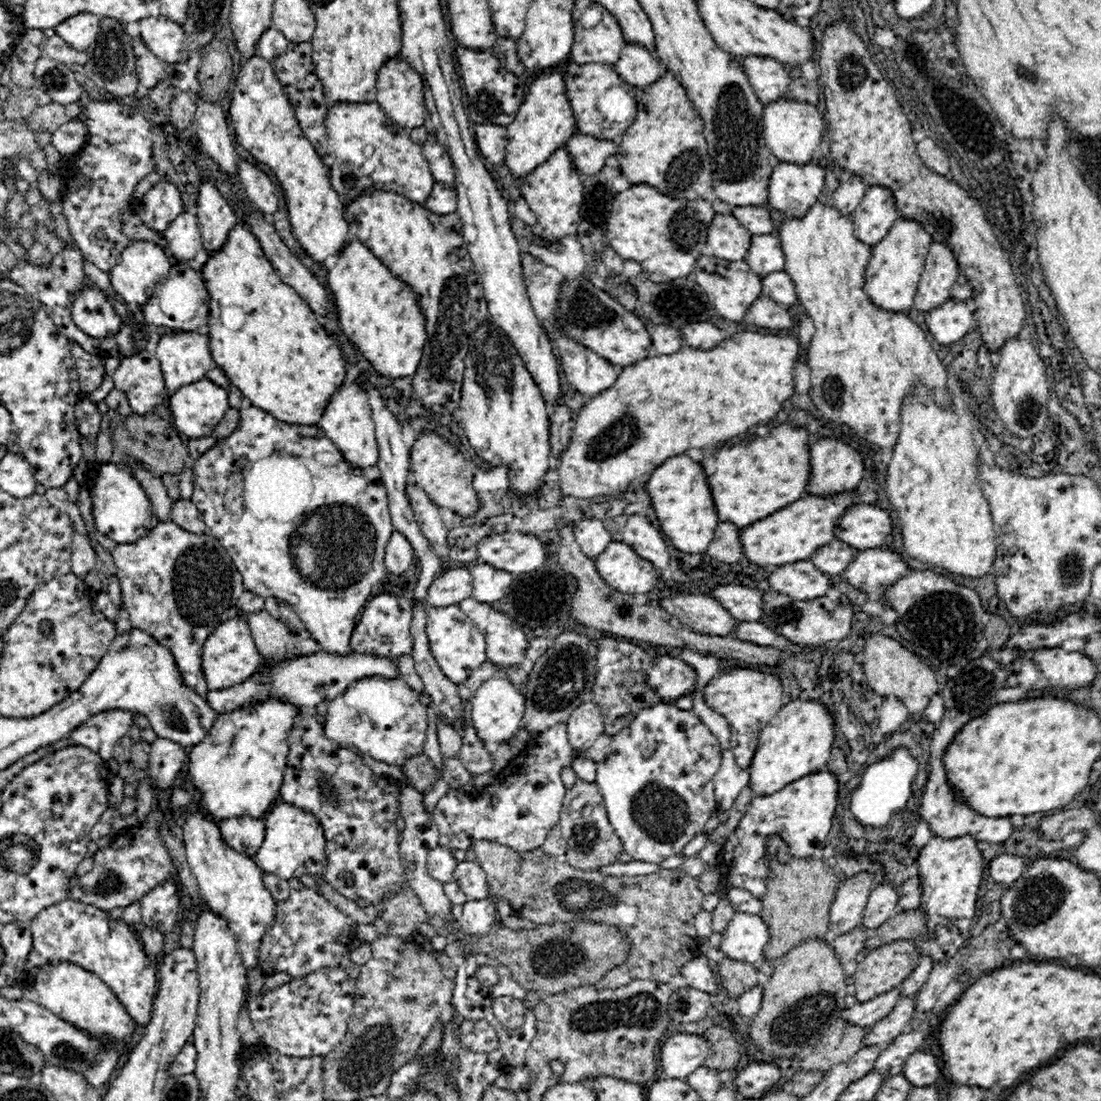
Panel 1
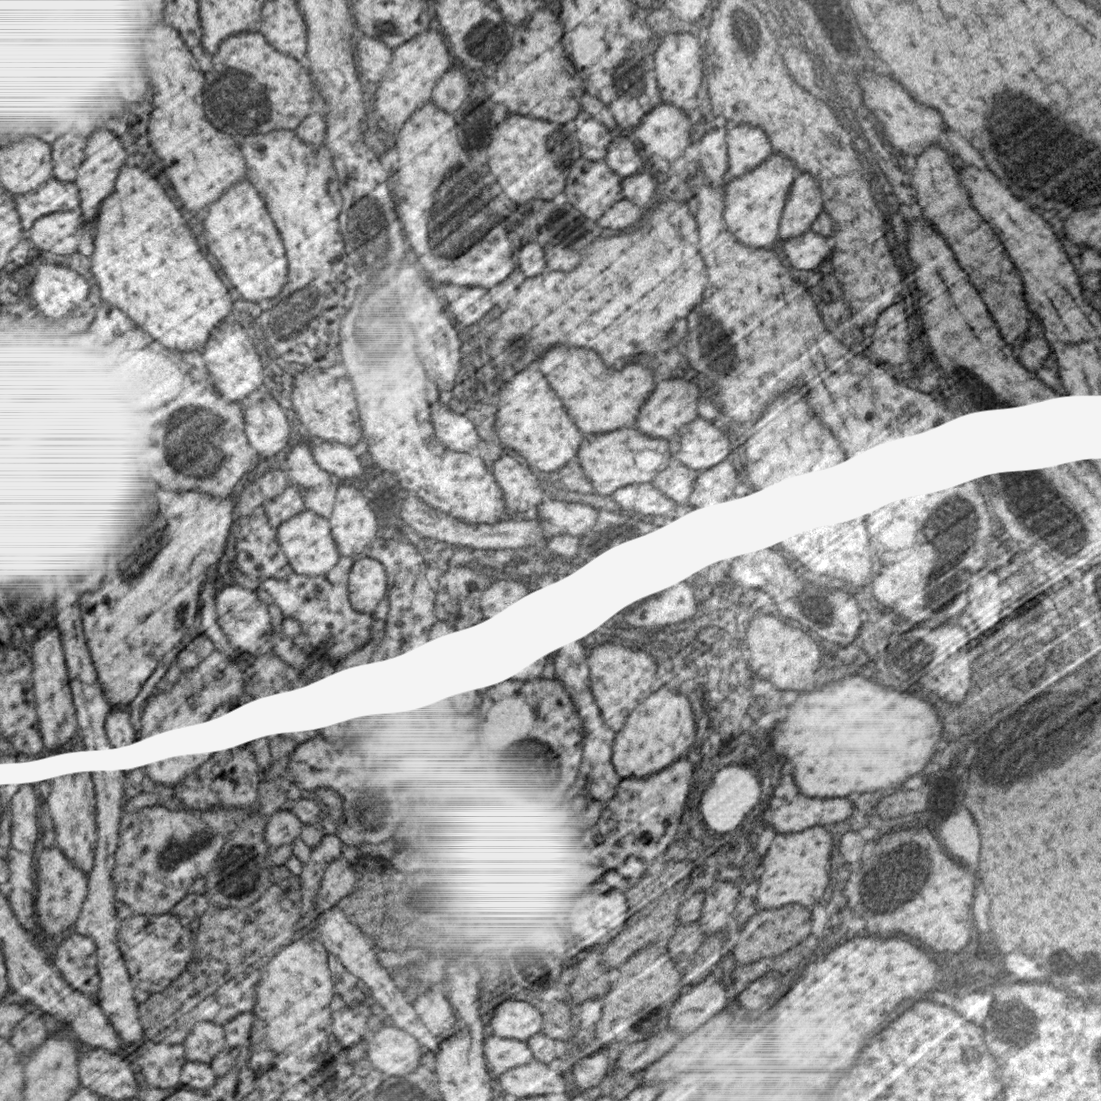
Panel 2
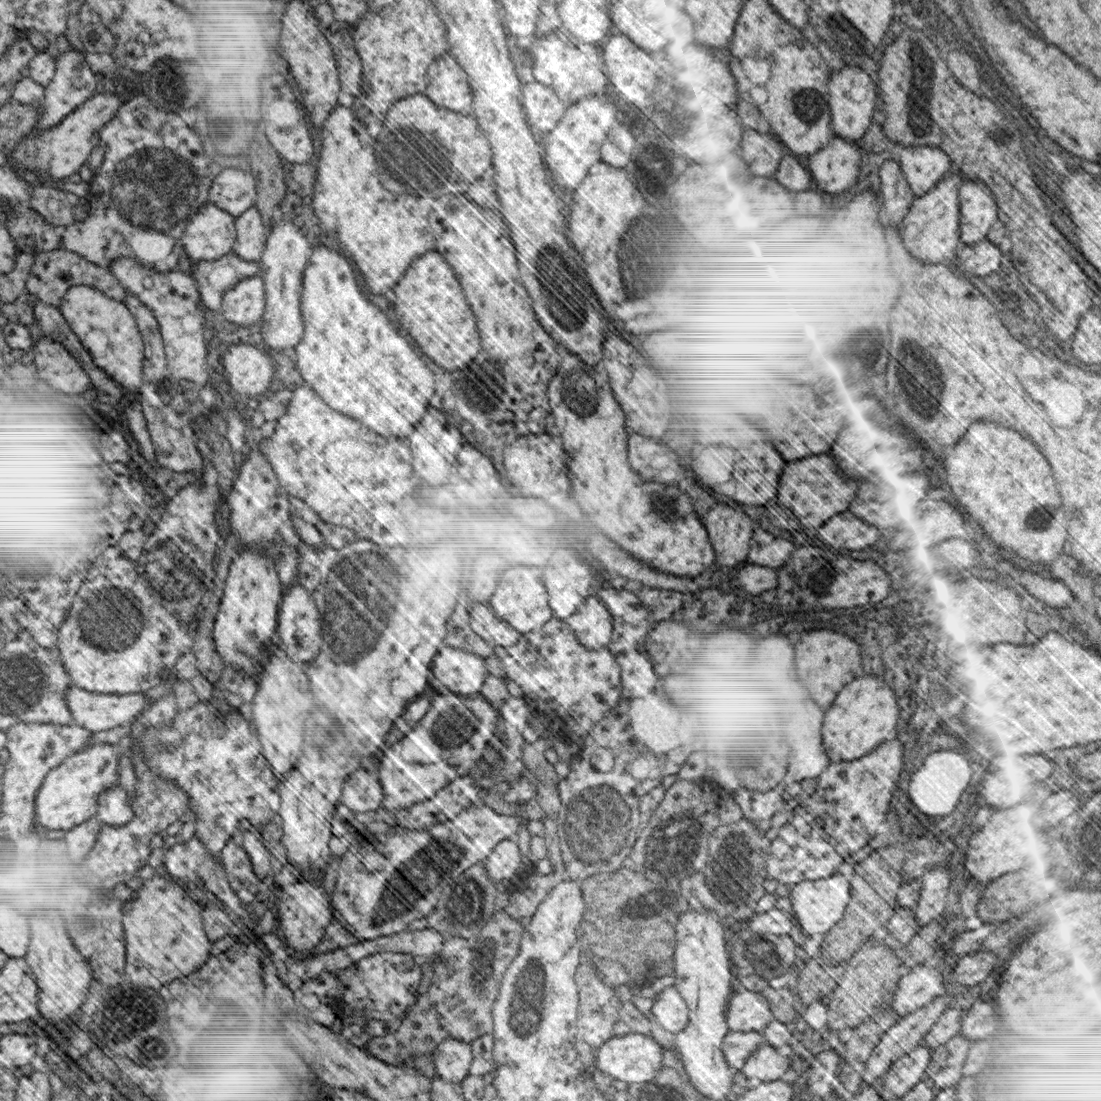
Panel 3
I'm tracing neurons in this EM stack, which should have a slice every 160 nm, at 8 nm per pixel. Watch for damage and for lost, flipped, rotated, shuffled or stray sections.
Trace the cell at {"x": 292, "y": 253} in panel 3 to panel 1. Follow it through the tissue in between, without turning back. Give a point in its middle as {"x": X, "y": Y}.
{"x": 216, "y": 216}

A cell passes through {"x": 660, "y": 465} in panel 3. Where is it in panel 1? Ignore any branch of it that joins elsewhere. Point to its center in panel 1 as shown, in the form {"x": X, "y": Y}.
{"x": 593, "y": 538}

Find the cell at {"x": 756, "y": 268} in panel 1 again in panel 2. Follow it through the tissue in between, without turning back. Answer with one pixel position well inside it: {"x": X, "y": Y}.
{"x": 625, "y": 158}

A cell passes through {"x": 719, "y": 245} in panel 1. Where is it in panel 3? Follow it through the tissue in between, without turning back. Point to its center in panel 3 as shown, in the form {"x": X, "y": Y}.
{"x": 763, "y": 152}

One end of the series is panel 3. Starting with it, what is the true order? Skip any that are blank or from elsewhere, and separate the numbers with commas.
3, 2, 1

